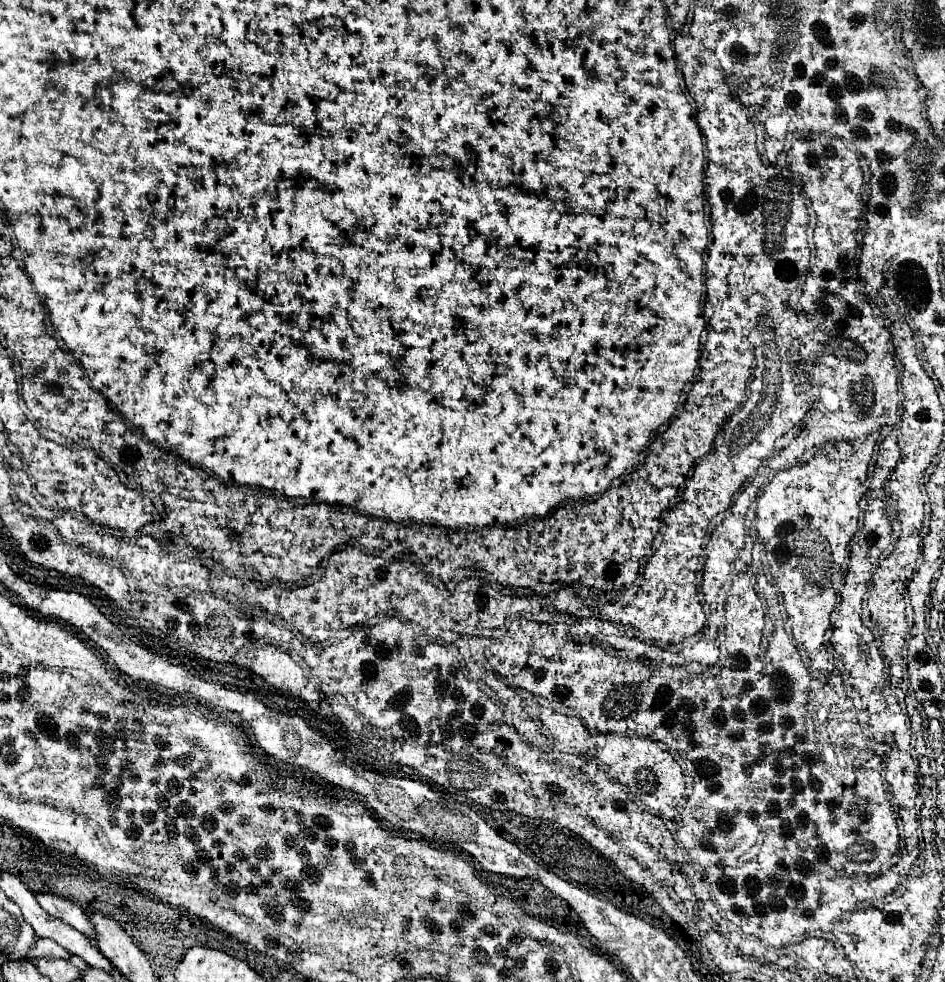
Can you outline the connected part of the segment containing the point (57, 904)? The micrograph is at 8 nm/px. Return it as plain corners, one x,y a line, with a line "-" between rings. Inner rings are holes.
35,892
33,896
37,898
37,902
41,904
41,908
45,912
49,912
51,916
59,918
61,922
73,926
75,930
83,932
85,936
93,936
93,926
85,918
85,908
81,908
61,896
55,896
51,892

